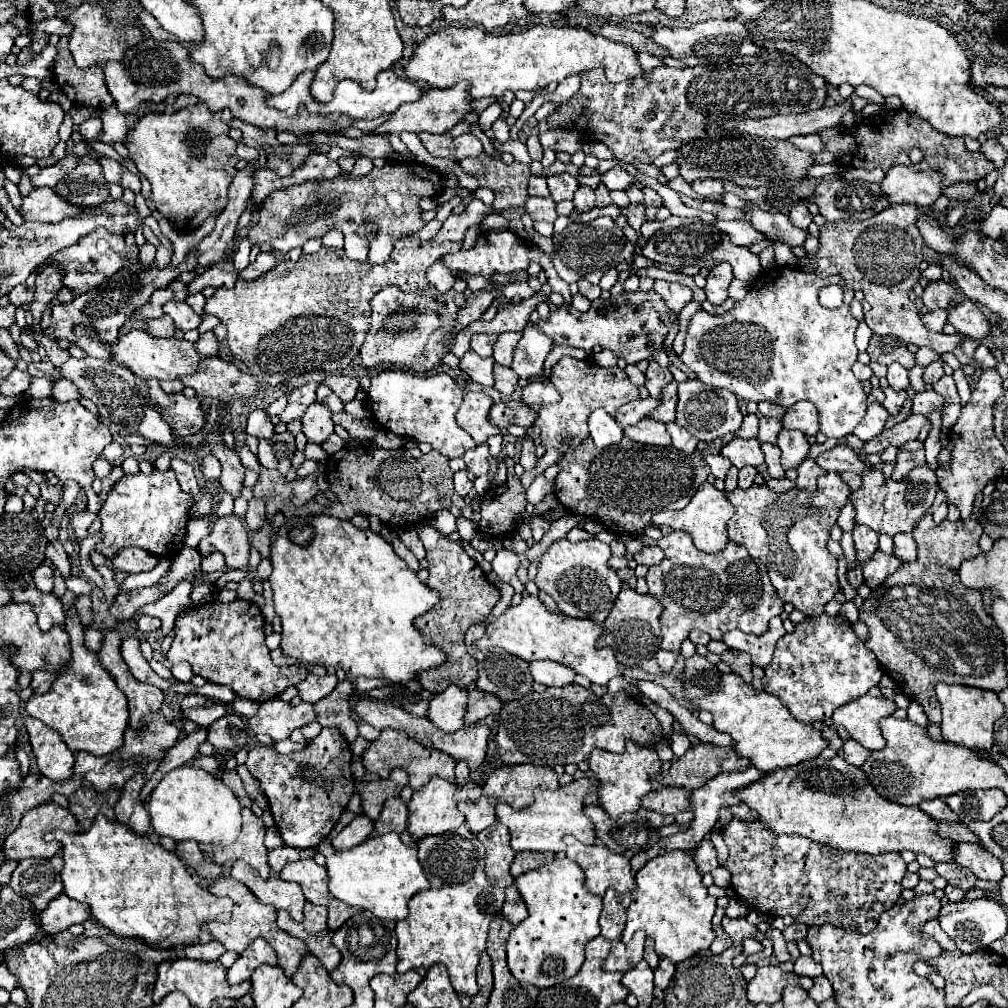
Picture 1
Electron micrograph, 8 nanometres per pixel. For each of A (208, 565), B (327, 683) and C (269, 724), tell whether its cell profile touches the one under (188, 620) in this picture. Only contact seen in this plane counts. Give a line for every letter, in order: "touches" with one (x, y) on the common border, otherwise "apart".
A: apart
B: touches (303, 679)
C: touches (269, 699)

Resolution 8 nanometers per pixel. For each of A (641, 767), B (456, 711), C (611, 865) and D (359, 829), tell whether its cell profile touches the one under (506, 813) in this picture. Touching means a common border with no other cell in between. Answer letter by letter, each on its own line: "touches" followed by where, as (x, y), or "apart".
A: touches (600, 785)
B: apart
C: touches (577, 839)
D: apart

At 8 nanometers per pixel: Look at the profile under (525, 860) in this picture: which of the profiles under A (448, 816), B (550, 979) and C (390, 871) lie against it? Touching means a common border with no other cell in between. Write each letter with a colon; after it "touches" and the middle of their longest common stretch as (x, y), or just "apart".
A: apart
B: touches (535, 868)
C: apart

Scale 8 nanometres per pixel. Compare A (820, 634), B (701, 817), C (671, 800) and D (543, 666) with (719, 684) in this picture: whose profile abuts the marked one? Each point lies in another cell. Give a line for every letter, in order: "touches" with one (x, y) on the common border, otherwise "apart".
A: touches (787, 708)
B: touches (757, 769)
C: apart
D: apart

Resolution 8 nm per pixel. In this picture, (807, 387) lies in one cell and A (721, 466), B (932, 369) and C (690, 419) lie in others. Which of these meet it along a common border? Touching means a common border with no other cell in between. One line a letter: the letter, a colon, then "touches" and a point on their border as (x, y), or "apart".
A: apart
B: apart
C: touches (718, 387)

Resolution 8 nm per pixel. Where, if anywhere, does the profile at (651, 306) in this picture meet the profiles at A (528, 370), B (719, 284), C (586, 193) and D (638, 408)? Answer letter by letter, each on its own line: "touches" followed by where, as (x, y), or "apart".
A: touches (544, 332)
B: apart
C: apart
D: apart

